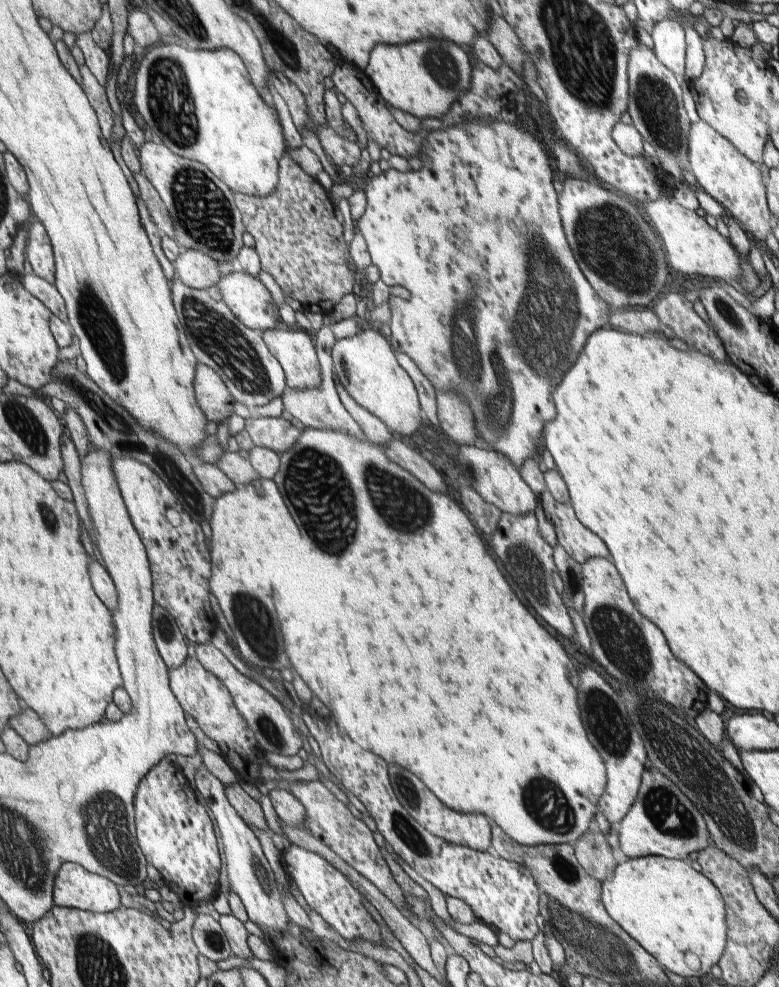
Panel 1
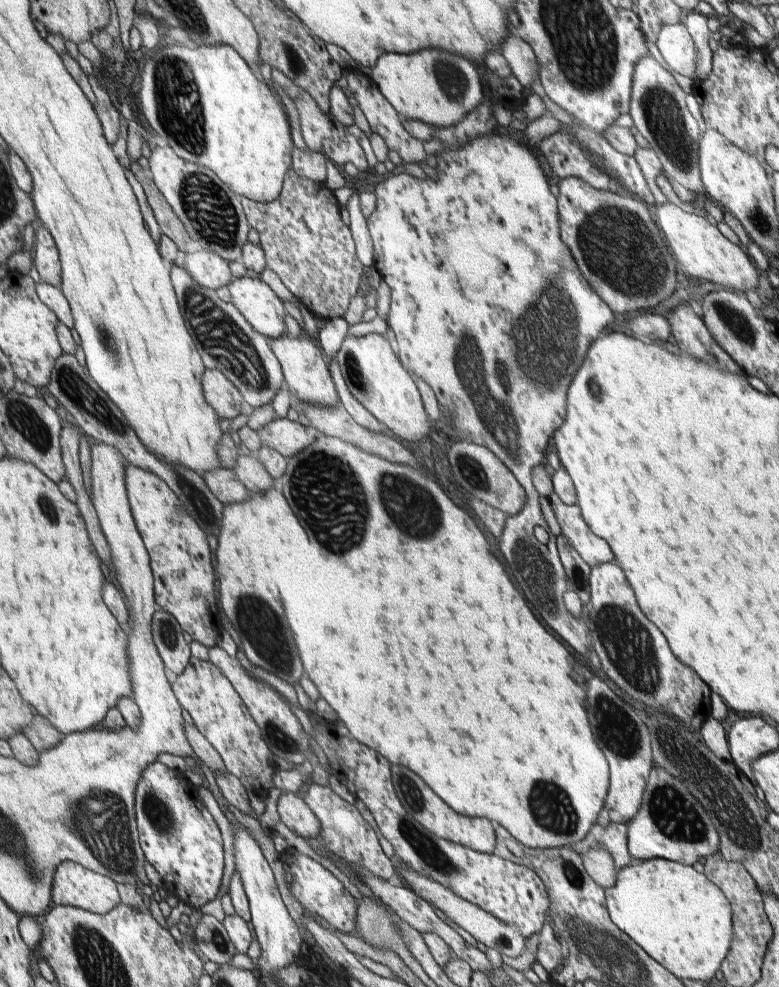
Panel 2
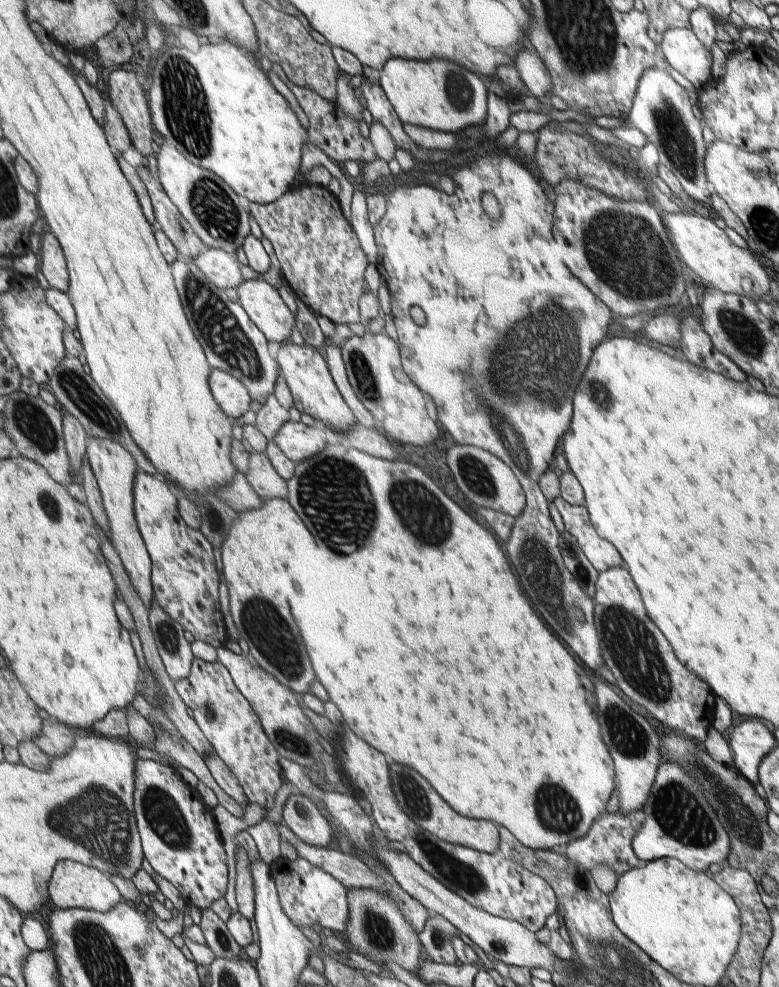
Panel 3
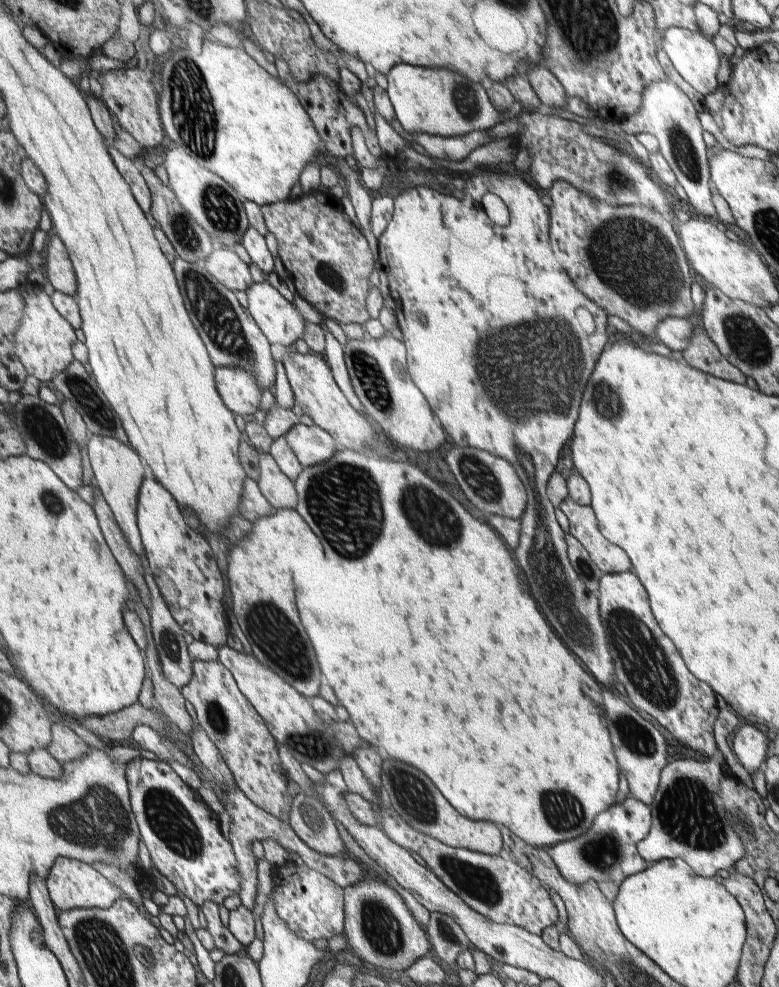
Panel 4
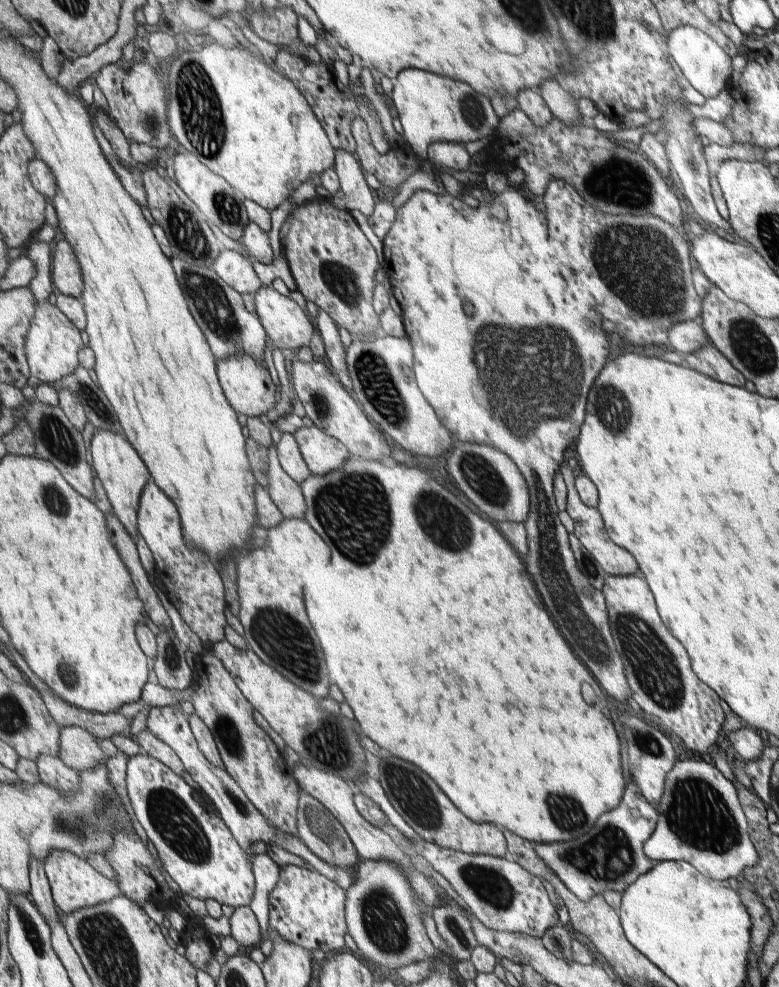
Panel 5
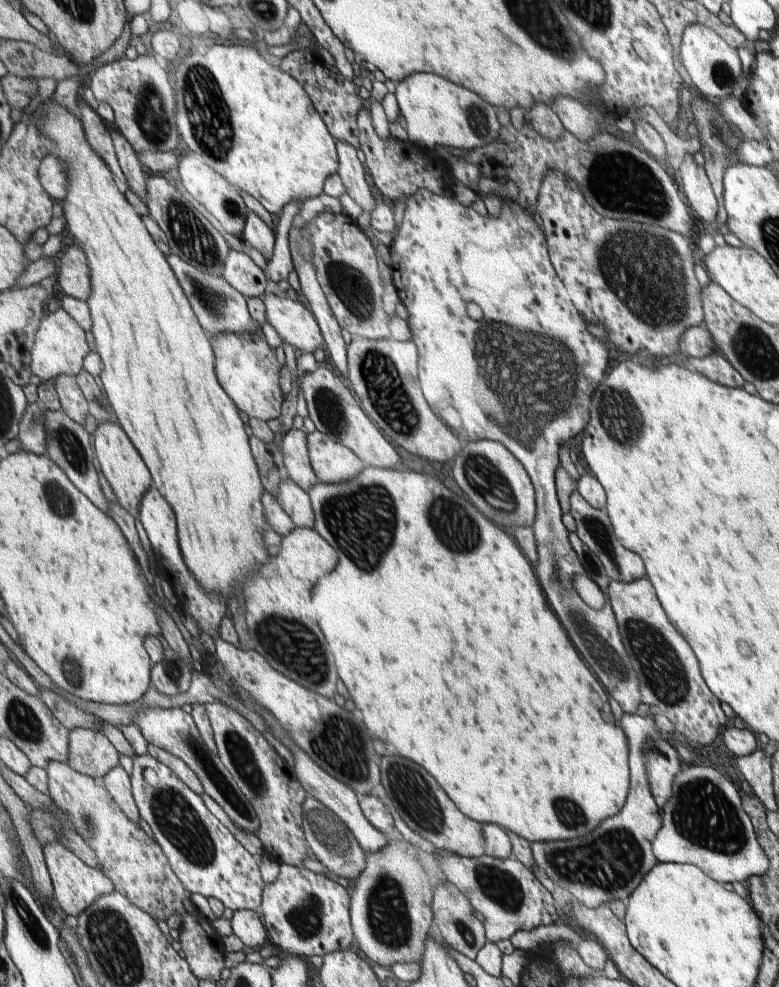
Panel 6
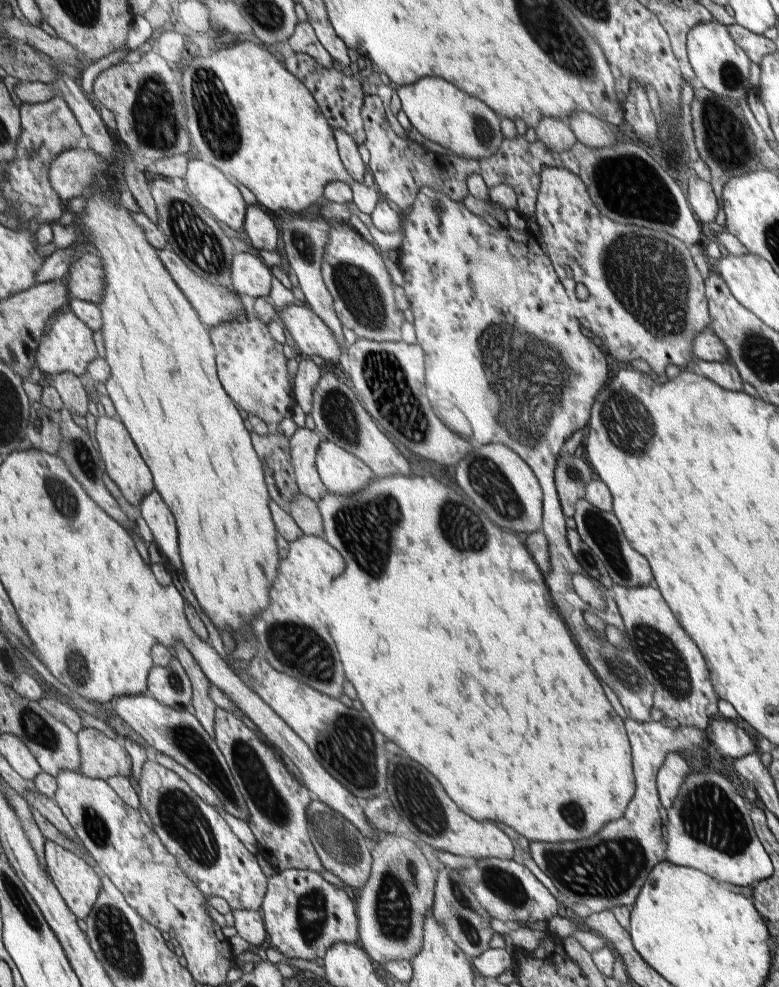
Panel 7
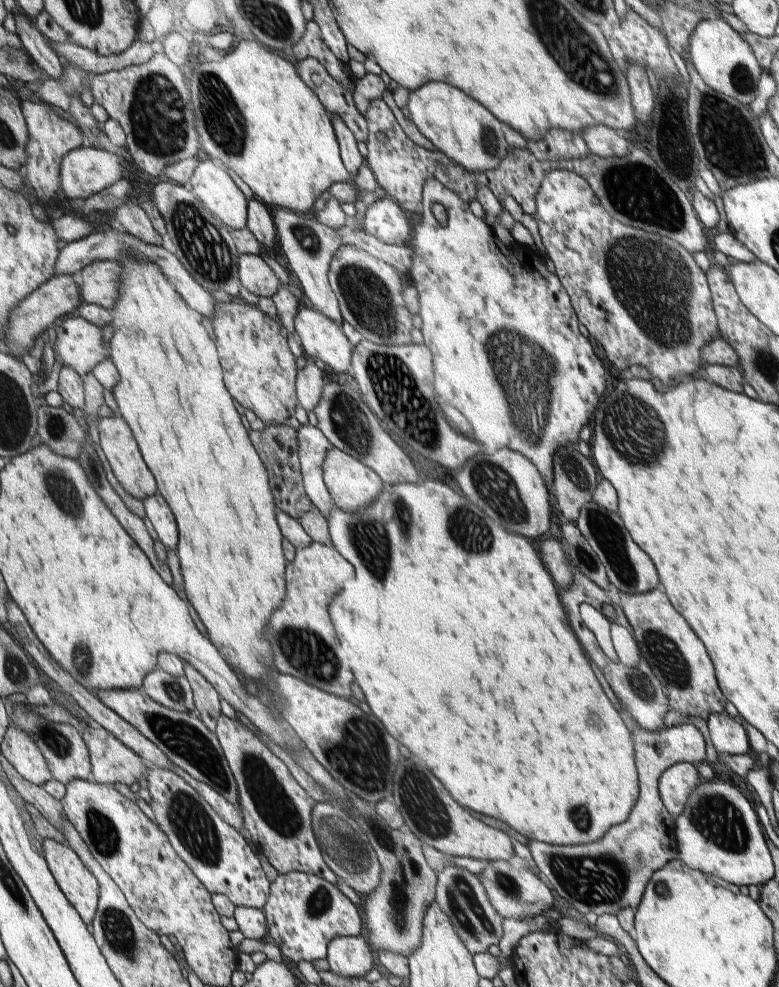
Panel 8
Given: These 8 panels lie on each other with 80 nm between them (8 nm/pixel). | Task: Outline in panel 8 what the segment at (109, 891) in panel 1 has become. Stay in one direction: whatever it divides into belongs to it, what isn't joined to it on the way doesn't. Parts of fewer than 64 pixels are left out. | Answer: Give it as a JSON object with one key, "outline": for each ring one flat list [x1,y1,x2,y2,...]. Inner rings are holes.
{"outline":[[42,839,47,864,59,887,87,924,92,924,99,906,99,881,68,844]]}

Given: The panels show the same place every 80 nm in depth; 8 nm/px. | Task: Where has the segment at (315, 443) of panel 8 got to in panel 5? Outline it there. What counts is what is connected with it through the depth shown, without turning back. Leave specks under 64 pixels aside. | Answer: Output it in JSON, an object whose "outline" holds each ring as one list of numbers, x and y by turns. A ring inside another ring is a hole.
{"outline":[[284,433,277,448,278,458,282,468,299,485,311,477,310,469,299,449,294,433]]}

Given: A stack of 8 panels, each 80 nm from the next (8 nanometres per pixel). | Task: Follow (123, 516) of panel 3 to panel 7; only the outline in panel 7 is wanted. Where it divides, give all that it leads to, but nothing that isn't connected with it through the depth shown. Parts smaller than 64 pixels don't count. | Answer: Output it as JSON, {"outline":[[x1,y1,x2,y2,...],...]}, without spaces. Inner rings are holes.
{"outline":[[97,415,96,440,110,478,123,492,123,495,130,504,140,506,142,499,155,490,155,481,147,461,143,459,139,447,132,440,131,433,128,432,123,421,118,417,111,418,107,415]]}

